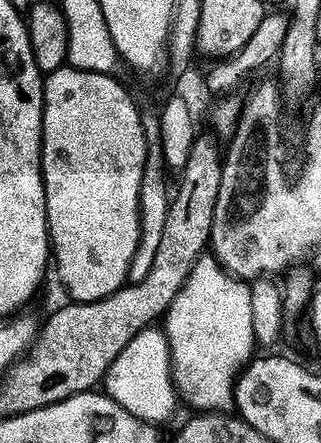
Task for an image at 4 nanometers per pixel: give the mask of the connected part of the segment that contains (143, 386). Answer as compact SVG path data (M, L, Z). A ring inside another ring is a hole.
M155 327L140 332L110 367L103 385L109 398L146 423L162 425L169 420L175 413L177 403L179 404L179 392L173 379L172 351L164 332Z

